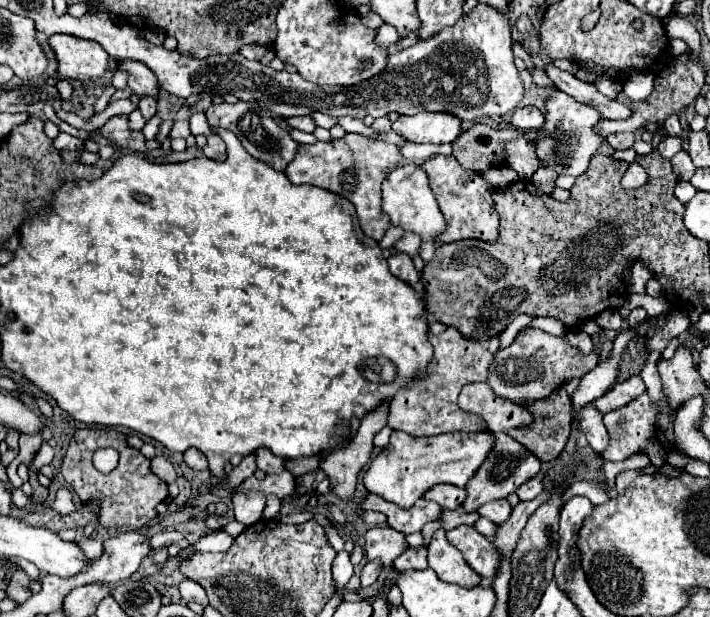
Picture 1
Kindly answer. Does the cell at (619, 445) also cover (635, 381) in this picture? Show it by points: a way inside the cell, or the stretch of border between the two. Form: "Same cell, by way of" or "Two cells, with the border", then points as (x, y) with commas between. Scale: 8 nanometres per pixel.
Two cells, with the border (603, 415), (628, 405), (632, 400), (645, 393)

